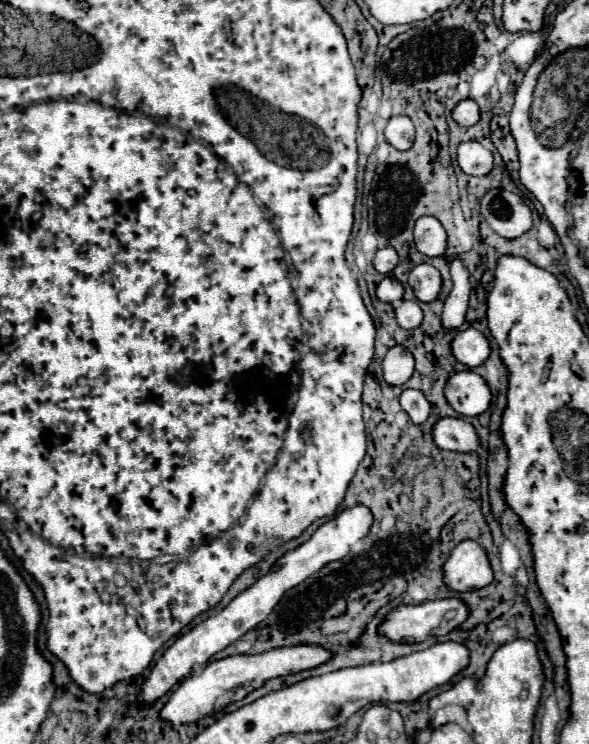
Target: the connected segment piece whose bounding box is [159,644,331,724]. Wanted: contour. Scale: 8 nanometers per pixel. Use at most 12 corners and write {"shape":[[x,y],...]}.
{"shape":[[303,644],[213,660],[159,716],[187,724],[331,654]]}

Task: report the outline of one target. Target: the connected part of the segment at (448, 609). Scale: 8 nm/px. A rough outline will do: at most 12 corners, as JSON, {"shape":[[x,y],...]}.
{"shape":[[457,598],[399,604],[379,624],[391,642],[445,636],[467,618]]}

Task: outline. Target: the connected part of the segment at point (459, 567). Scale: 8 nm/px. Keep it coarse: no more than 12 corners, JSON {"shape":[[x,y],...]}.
{"shape":[[475,540],[459,542],[443,564],[453,592],[487,586],[493,572]]}

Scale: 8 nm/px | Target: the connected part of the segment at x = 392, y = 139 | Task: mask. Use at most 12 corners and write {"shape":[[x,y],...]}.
{"shape":[[393,116],[385,140],[397,150],[407,150],[415,140],[413,122]]}

